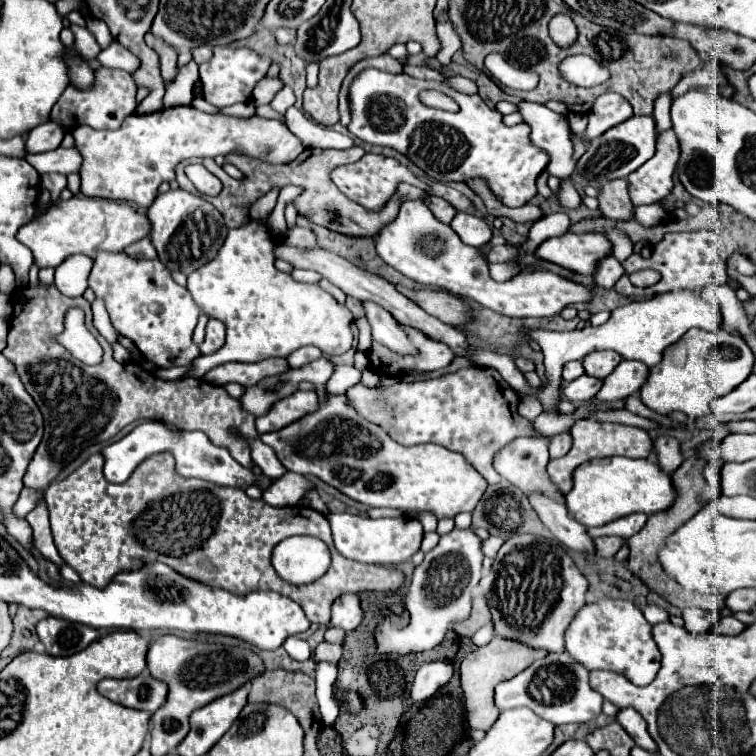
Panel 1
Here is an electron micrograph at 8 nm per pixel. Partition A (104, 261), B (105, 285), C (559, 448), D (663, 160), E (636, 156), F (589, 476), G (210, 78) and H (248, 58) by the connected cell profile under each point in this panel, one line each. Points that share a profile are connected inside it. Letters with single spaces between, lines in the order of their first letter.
A B
C
D
E
F
G H

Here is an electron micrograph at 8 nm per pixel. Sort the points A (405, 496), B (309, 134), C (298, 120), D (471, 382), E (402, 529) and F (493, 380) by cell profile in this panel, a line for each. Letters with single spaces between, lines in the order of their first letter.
A
B C
D F
E

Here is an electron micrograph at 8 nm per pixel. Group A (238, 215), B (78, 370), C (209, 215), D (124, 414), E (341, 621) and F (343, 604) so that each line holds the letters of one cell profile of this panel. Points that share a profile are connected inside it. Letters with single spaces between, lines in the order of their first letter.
A
B D
C
E F

